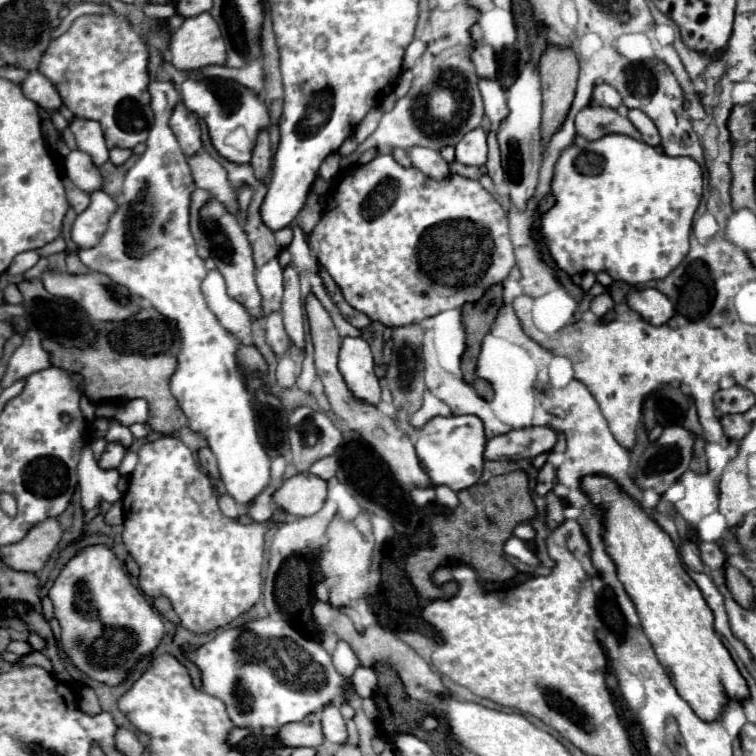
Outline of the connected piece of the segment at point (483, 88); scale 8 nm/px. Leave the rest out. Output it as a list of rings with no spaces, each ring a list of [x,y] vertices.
[[[480,80],[478,82],[482,100],[484,100],[484,110],[486,116],[490,118],[492,126],[500,126],[504,122],[504,116],[508,116],[508,102],[506,102],[506,92],[498,82],[492,80]]]

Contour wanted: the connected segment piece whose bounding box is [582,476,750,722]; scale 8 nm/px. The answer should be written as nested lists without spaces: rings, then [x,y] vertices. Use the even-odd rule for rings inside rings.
[[[590,476],[582,488],[602,512],[606,550],[618,568],[618,580],[634,602],[644,634],[678,694],[704,720],[716,722],[730,700],[748,700],[750,688],[730,652],[716,636],[712,610],[684,570],[670,536],[606,476]]]

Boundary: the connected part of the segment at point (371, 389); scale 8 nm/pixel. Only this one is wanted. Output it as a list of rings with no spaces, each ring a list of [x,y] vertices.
[[[344,338],[338,368],[358,400],[368,404],[380,402],[380,382],[374,372],[374,356],[364,338]]]

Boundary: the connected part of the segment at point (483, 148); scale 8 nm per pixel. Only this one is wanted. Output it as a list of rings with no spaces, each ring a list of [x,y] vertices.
[[[476,128],[468,132],[456,146],[456,160],[466,166],[484,166],[488,160],[488,144],[486,132]]]

